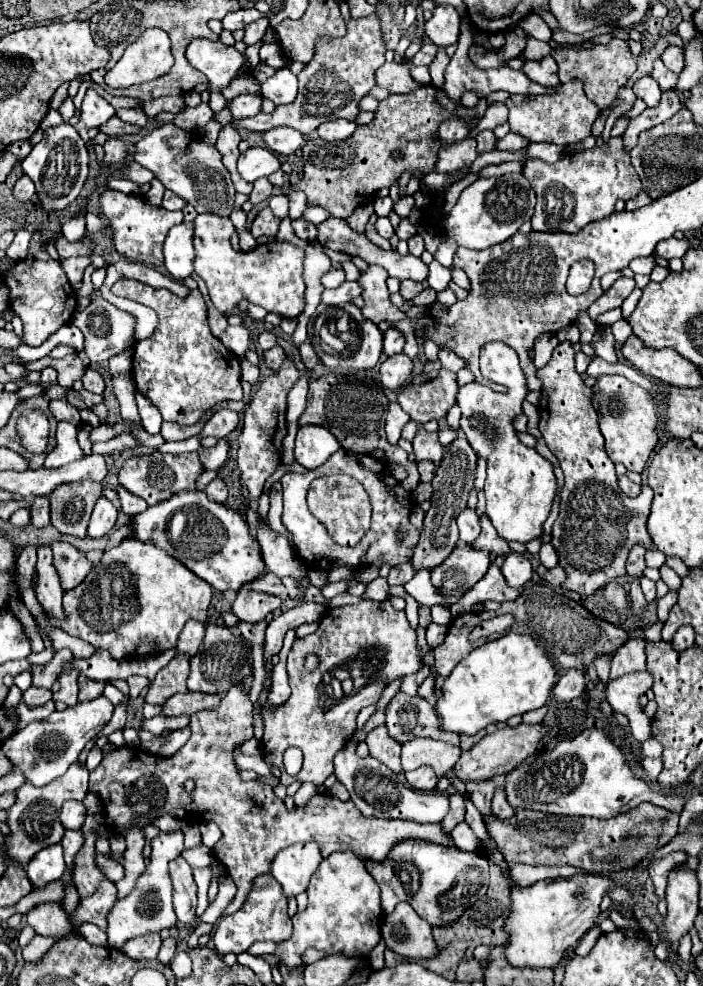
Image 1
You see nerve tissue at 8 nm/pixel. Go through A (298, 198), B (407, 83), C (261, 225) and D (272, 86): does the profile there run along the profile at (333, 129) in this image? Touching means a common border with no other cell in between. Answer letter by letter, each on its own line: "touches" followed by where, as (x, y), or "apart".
A: apart
B: apart
C: apart
D: apart

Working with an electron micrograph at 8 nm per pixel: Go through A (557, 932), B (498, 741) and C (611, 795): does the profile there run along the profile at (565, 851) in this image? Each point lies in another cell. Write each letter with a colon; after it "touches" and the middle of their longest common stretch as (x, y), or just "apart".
A: touches (600, 872)
B: touches (477, 780)
C: touches (597, 817)

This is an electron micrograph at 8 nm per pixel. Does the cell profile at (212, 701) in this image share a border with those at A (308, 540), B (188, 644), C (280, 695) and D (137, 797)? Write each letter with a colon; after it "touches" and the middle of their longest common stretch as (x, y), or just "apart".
A: apart
B: apart
C: apart
D: touches (208, 708)

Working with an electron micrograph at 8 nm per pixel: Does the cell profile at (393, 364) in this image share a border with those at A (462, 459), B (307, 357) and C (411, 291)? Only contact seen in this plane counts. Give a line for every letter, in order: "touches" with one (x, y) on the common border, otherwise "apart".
A: apart
B: apart
C: apart

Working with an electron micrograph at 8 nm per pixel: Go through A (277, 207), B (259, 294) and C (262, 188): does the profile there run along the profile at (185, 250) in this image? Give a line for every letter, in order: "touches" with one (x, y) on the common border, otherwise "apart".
A: apart
B: touches (193, 246)
C: apart

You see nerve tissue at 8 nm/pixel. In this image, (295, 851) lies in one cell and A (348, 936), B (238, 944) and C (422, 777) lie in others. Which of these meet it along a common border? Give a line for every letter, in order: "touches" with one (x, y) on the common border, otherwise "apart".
A: touches (313, 874)
B: touches (279, 884)
C: apart

